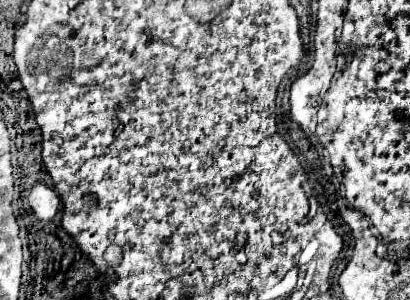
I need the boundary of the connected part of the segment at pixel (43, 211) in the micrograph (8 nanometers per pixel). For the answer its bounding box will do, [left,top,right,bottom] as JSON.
[29,183,61,221]

